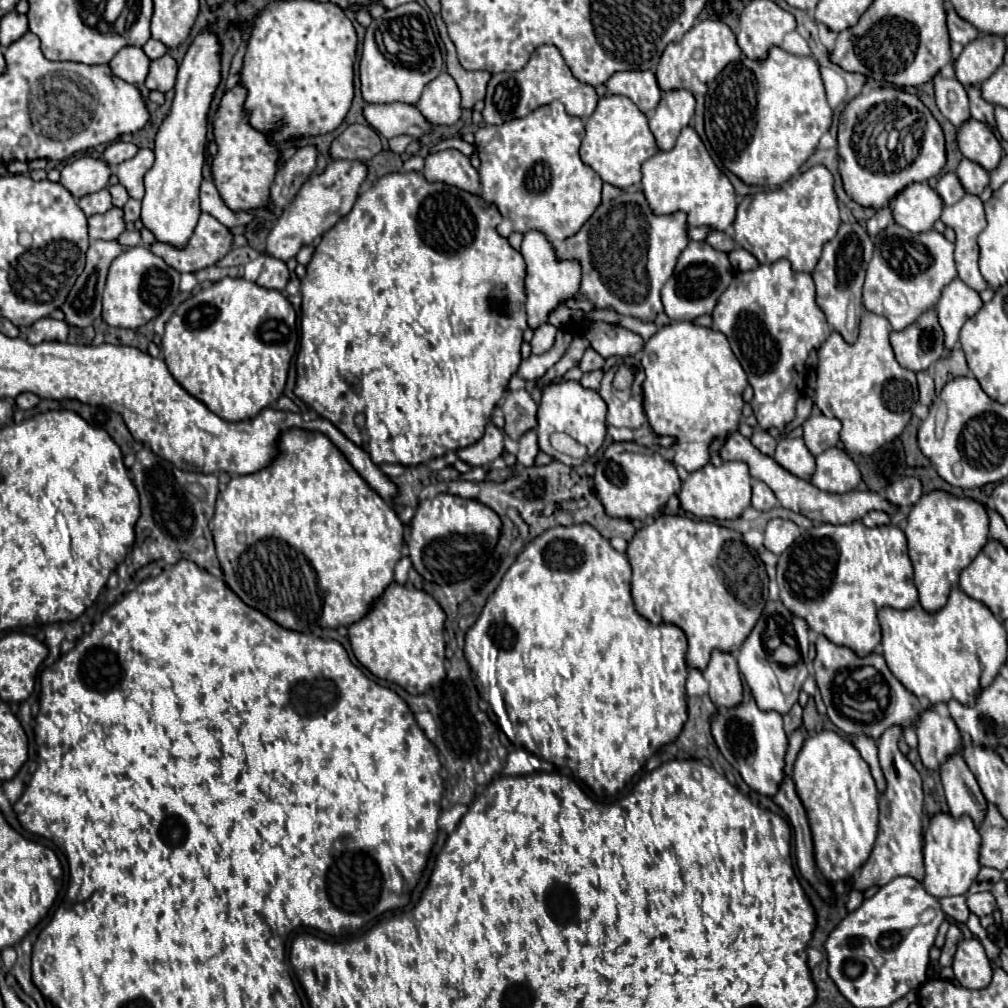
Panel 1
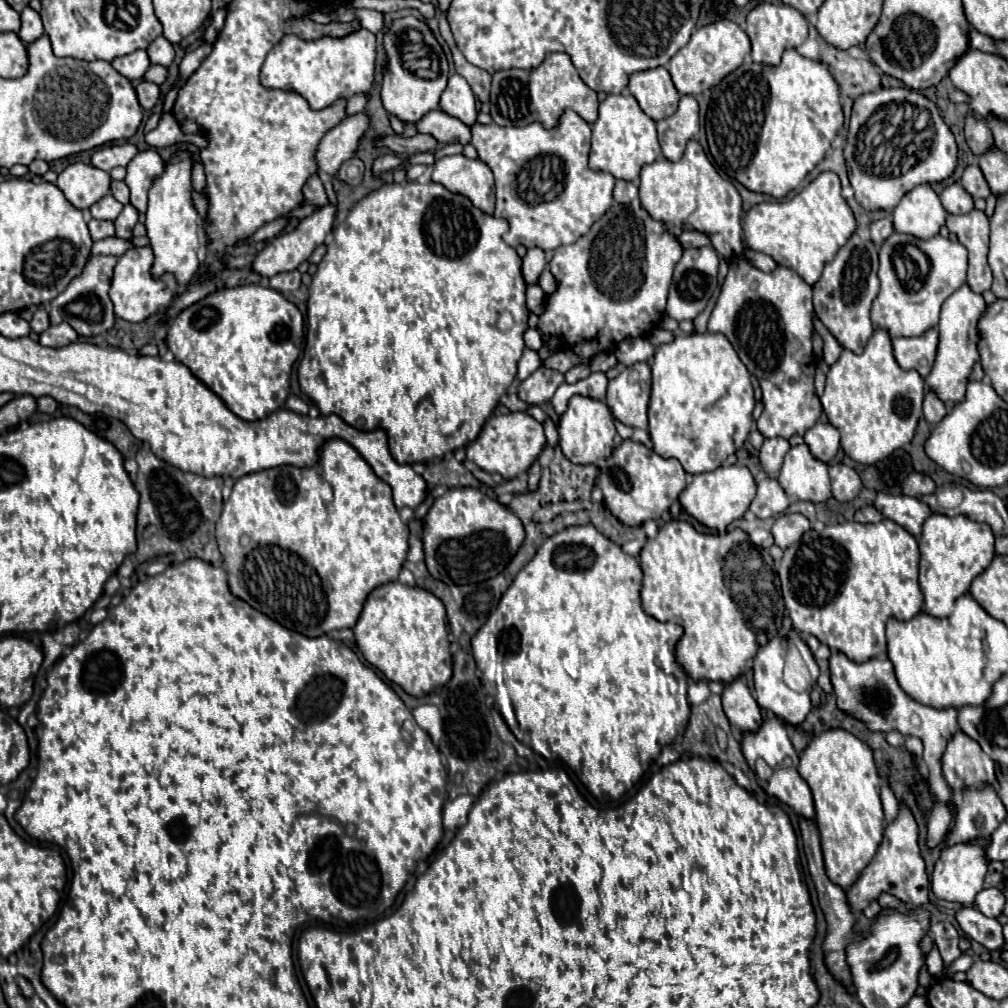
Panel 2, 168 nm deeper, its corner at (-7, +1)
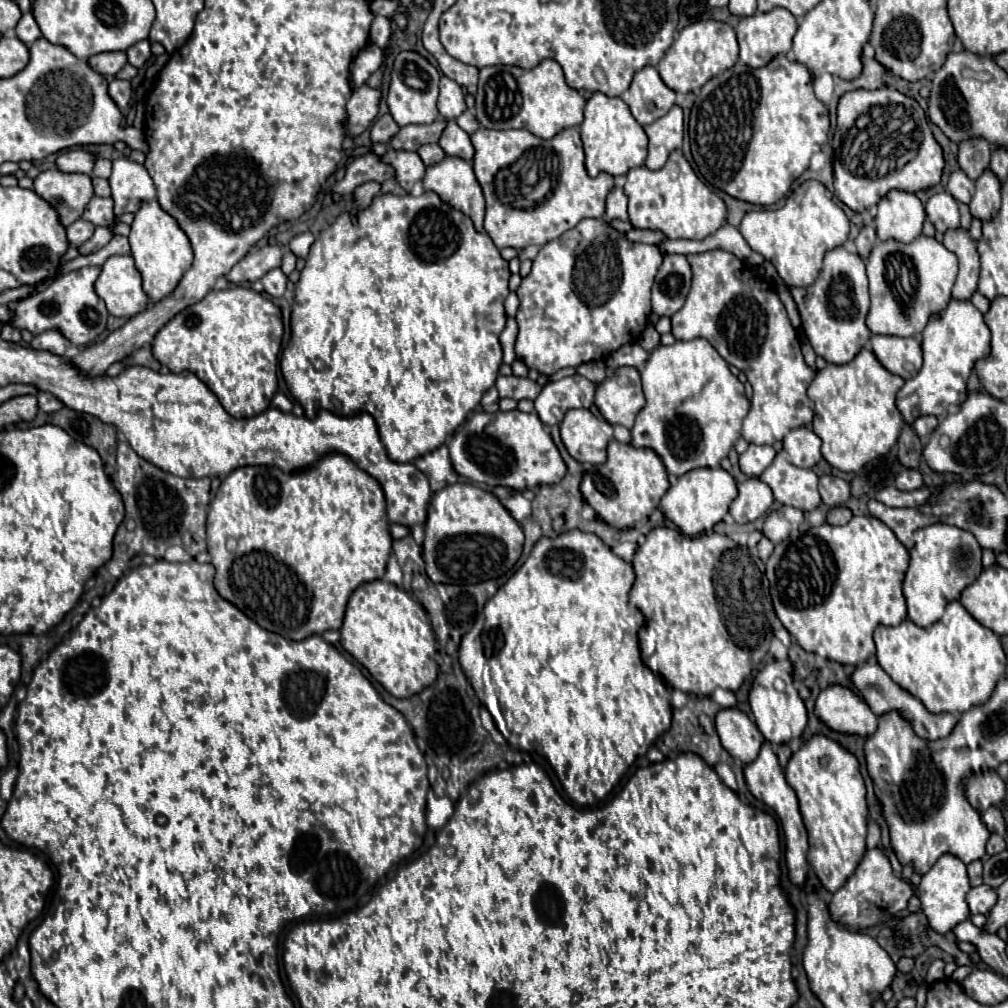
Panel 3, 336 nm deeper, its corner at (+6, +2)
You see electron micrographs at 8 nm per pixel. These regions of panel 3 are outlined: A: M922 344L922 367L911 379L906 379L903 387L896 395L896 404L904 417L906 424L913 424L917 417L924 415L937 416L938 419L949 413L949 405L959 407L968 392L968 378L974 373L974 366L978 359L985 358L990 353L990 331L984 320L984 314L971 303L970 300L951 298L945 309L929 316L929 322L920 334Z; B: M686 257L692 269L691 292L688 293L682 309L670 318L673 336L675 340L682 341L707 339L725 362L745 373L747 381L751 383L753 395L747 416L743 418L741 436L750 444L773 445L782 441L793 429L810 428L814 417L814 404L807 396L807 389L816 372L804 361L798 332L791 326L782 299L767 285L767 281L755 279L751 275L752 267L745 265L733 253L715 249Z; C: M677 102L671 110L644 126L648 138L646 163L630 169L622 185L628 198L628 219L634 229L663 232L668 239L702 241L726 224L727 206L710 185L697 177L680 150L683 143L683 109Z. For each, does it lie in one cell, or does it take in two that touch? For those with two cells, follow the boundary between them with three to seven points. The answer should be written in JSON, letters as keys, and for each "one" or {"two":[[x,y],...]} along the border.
{"A":"one","B":"one","C":{"two":[[679,150],[675,149],[660,168],[653,169],[644,165]]}}

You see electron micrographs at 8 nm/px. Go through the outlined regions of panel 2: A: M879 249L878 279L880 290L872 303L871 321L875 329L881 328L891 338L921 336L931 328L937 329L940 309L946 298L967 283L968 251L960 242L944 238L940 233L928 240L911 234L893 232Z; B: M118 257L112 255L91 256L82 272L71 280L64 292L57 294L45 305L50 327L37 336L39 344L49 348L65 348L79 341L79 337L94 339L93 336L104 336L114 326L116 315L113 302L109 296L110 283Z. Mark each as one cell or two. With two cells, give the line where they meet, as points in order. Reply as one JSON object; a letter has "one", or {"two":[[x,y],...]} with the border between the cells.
{"A":"one","B":{"two":[[50,325],[65,321],[79,336]]}}

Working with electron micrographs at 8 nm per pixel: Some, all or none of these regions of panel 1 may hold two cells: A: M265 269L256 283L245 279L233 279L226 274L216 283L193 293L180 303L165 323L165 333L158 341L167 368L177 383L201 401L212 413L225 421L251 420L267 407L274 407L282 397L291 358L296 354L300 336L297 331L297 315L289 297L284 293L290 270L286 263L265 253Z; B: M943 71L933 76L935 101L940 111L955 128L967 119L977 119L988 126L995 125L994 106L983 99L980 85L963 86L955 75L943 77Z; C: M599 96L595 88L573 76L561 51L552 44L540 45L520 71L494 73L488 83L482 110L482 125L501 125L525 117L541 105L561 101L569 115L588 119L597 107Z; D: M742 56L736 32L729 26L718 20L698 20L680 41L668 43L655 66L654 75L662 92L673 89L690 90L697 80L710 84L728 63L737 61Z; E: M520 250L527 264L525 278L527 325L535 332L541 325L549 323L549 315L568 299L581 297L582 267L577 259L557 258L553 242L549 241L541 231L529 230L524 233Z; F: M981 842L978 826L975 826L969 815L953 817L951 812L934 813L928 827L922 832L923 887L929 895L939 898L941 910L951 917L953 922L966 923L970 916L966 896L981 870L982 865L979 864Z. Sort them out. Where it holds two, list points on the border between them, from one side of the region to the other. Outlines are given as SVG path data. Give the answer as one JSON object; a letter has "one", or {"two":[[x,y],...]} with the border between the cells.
{"A":{"two":[[256,284],[265,289],[276,289],[283,292]]},"B":{"two":[[966,88],[969,103],[970,117]]},"C":"one","D":"one","E":"one","F":{"two":[[966,895],[964,893],[954,894],[942,896],[939,899]]}}

